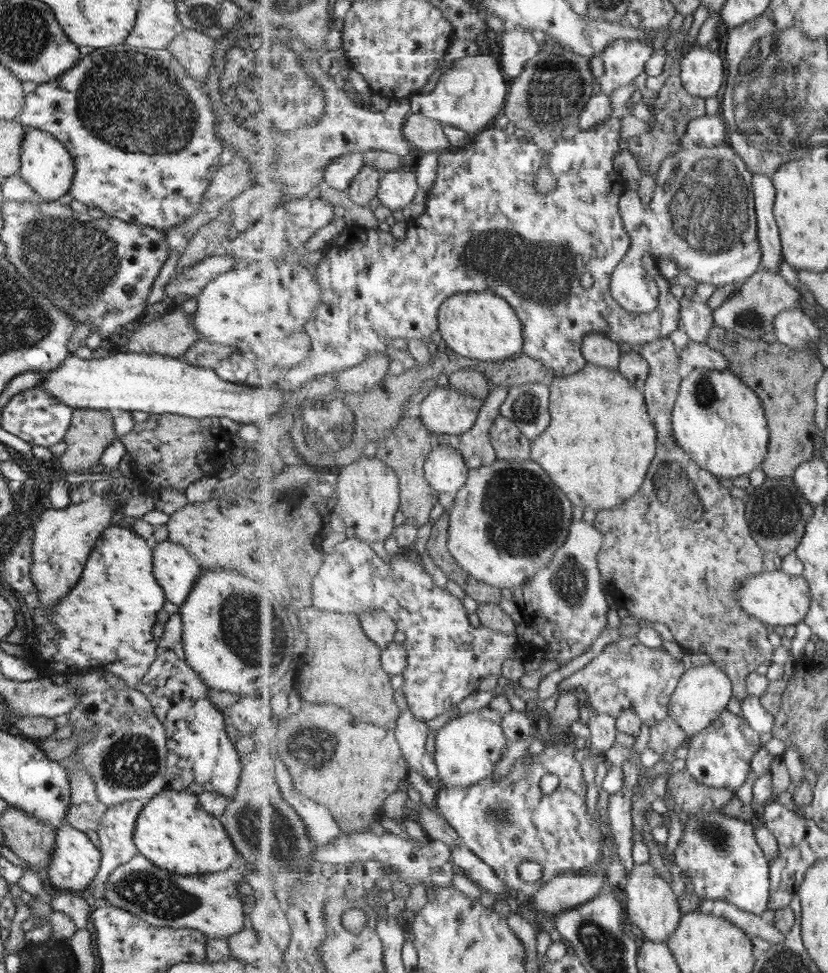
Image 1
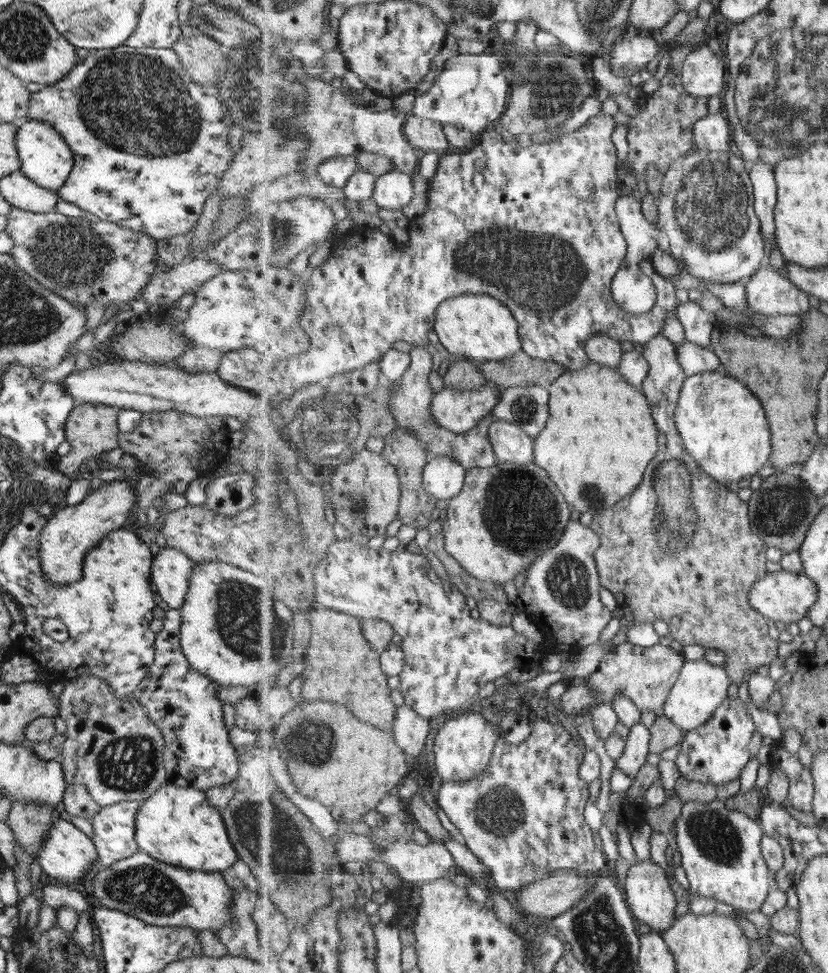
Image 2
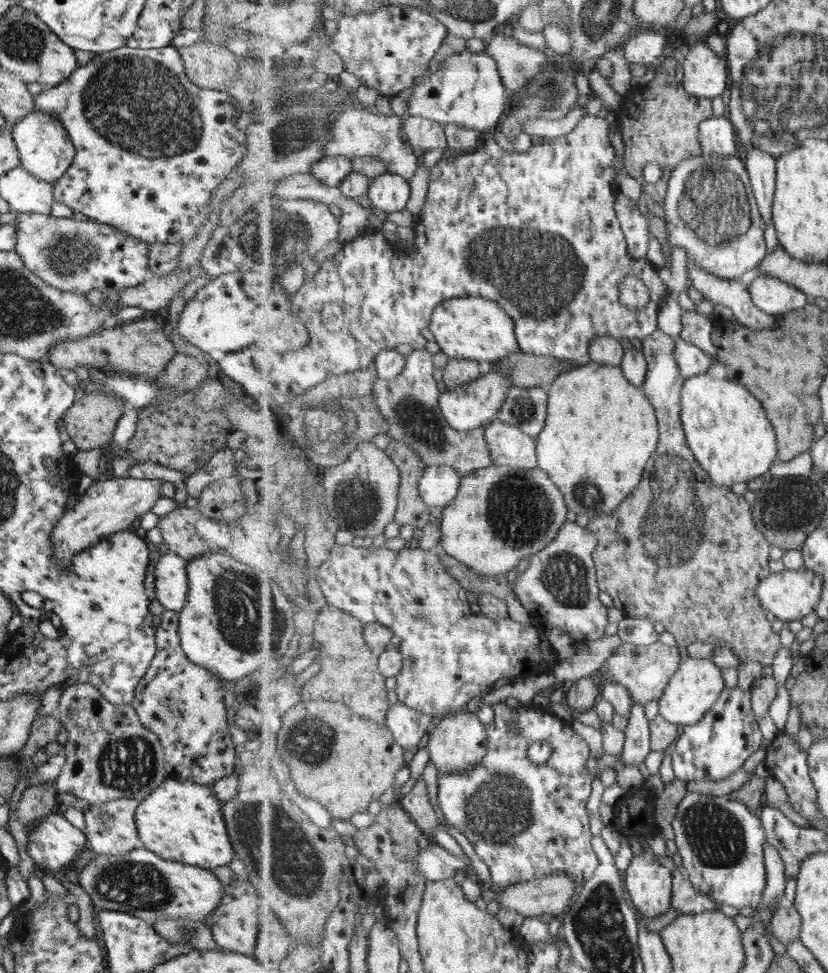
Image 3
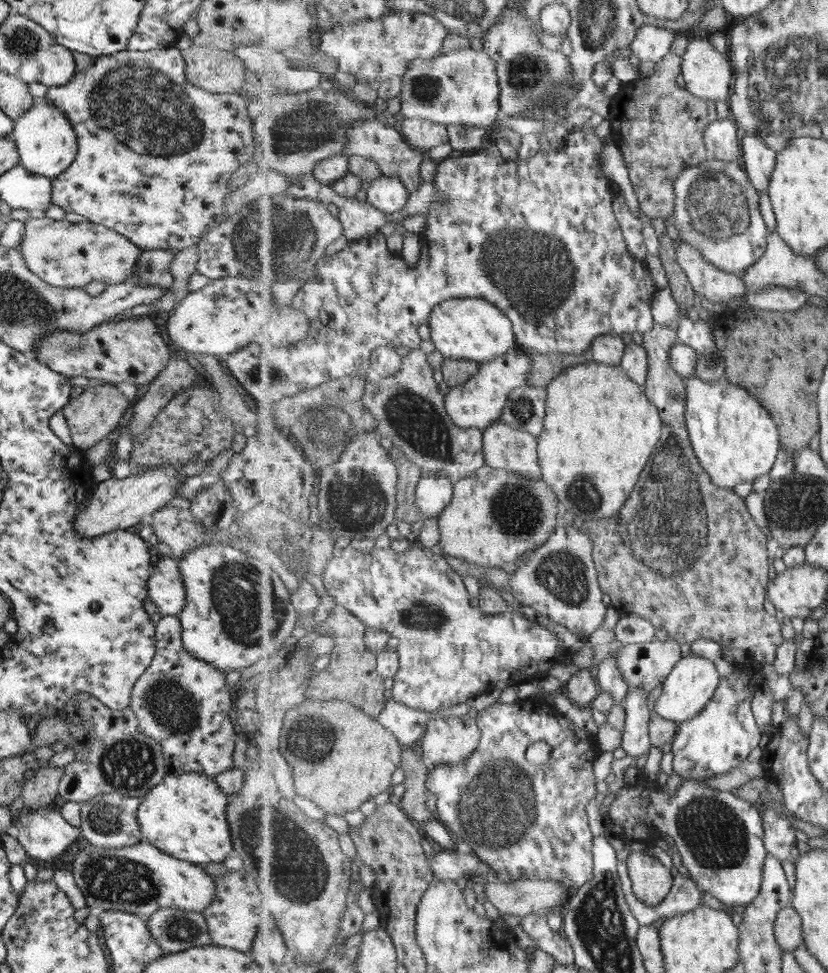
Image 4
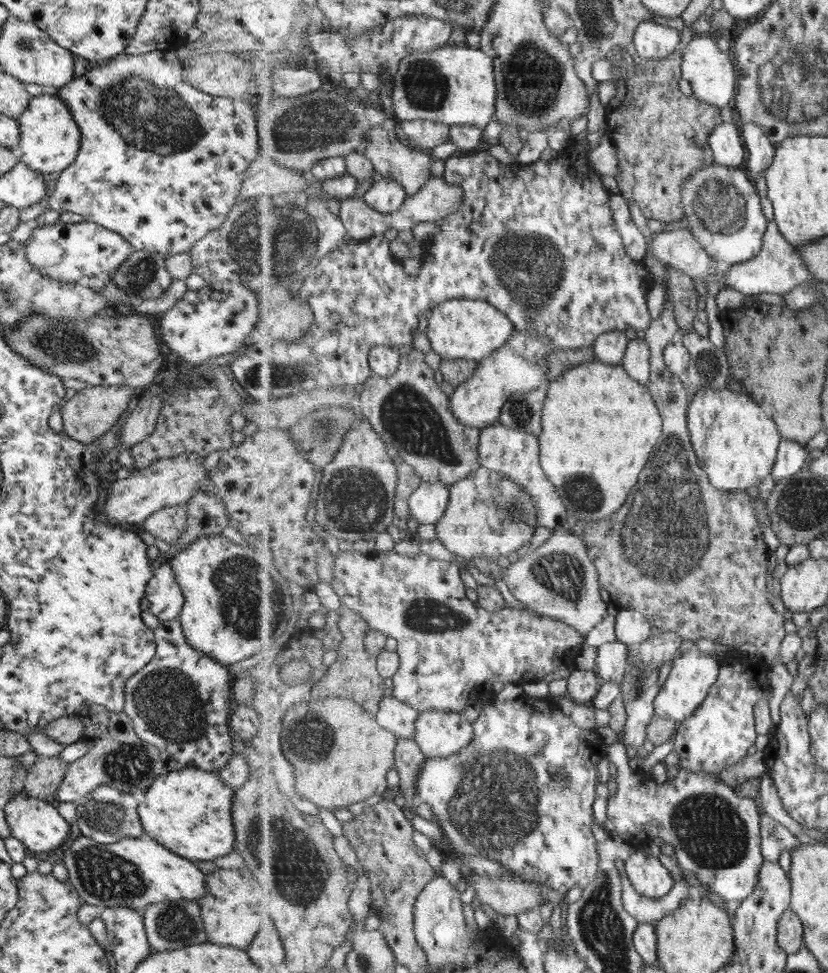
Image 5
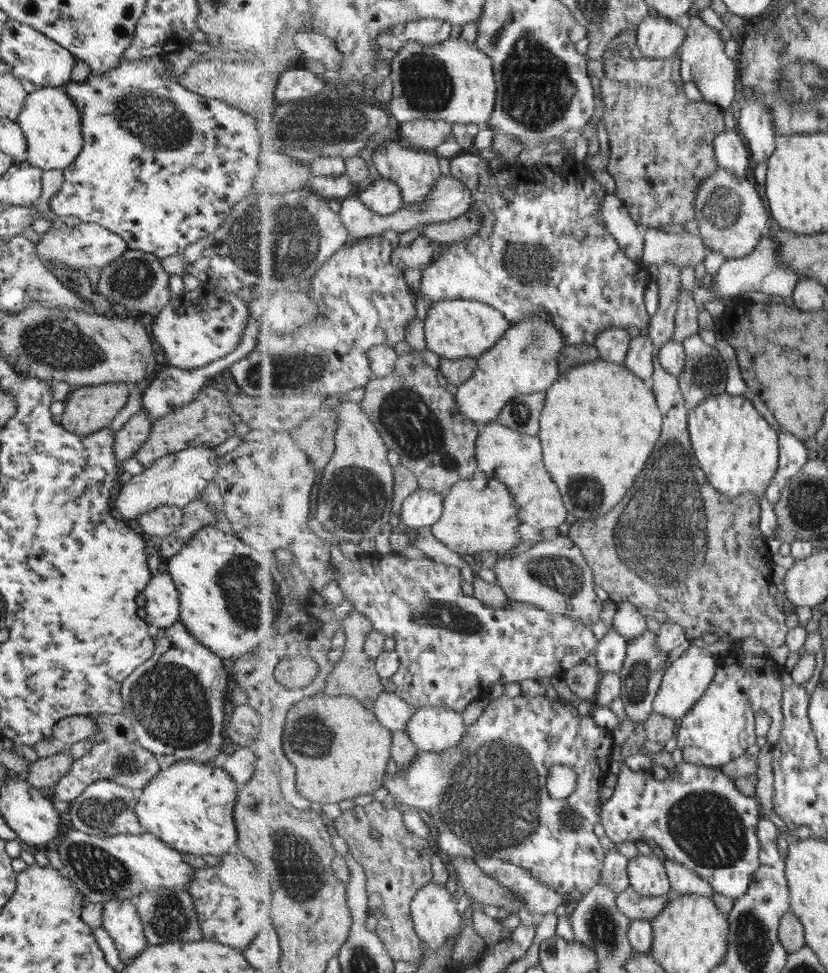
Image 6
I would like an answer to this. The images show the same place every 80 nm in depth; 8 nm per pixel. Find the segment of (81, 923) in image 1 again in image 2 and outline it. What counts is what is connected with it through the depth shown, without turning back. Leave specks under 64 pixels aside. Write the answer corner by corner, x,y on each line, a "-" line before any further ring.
47,883
41,885
43,901
55,911
71,907
80,915
82,910
89,909
92,902
88,902
83,894
82,888
70,887
67,884

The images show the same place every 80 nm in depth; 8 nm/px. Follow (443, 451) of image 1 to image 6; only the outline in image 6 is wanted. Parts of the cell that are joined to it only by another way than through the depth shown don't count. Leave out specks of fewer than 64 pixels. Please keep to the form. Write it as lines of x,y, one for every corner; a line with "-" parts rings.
417,489
405,502
400,520
411,534
421,526
433,526
444,513
444,496
434,490

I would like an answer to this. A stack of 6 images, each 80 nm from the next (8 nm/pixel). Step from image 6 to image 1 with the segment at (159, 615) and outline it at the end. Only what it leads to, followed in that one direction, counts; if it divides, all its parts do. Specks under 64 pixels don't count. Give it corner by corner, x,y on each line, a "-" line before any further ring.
170,540
157,542
152,552
152,572
165,601
181,606
203,568
182,546

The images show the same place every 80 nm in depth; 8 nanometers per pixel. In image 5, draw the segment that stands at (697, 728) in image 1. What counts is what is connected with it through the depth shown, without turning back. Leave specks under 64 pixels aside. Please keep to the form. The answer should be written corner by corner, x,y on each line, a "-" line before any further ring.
691,646
686,647
682,655
673,661
671,671
654,700
656,715
675,720
679,724
692,717
704,705
712,686
716,684
720,676
719,663
717,659
700,653

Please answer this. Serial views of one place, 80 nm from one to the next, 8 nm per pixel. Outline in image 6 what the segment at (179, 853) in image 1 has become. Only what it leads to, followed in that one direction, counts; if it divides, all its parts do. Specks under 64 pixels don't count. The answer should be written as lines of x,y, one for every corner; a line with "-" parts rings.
177,761
159,769
140,790
134,806
138,823
177,852
219,857
236,845
233,809
239,785
211,763

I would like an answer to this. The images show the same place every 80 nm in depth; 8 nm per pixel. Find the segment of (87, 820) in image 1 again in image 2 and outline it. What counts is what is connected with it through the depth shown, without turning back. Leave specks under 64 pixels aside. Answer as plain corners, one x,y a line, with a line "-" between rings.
75,782
63,789
59,808
60,814
65,817
80,816
90,822
90,818
101,806
91,800
82,784

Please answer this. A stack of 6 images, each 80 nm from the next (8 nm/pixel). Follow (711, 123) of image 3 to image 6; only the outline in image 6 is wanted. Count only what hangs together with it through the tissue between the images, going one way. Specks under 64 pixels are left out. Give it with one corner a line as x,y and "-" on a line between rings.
736,128
725,130
725,133
715,141
716,160
720,169
729,170
737,174
737,177
751,178
753,170
751,156

